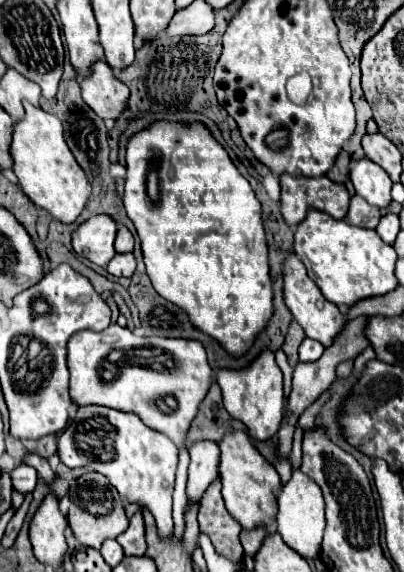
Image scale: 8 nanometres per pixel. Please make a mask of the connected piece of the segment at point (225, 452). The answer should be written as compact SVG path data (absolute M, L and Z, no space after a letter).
M244 431L228 433L220 441L216 441L220 449L220 465L218 477L222 483L222 499L228 513L244 527L254 529L258 525L270 527L276 517L276 497L274 489L280 489L280 477L272 463L268 463L252 445Z

